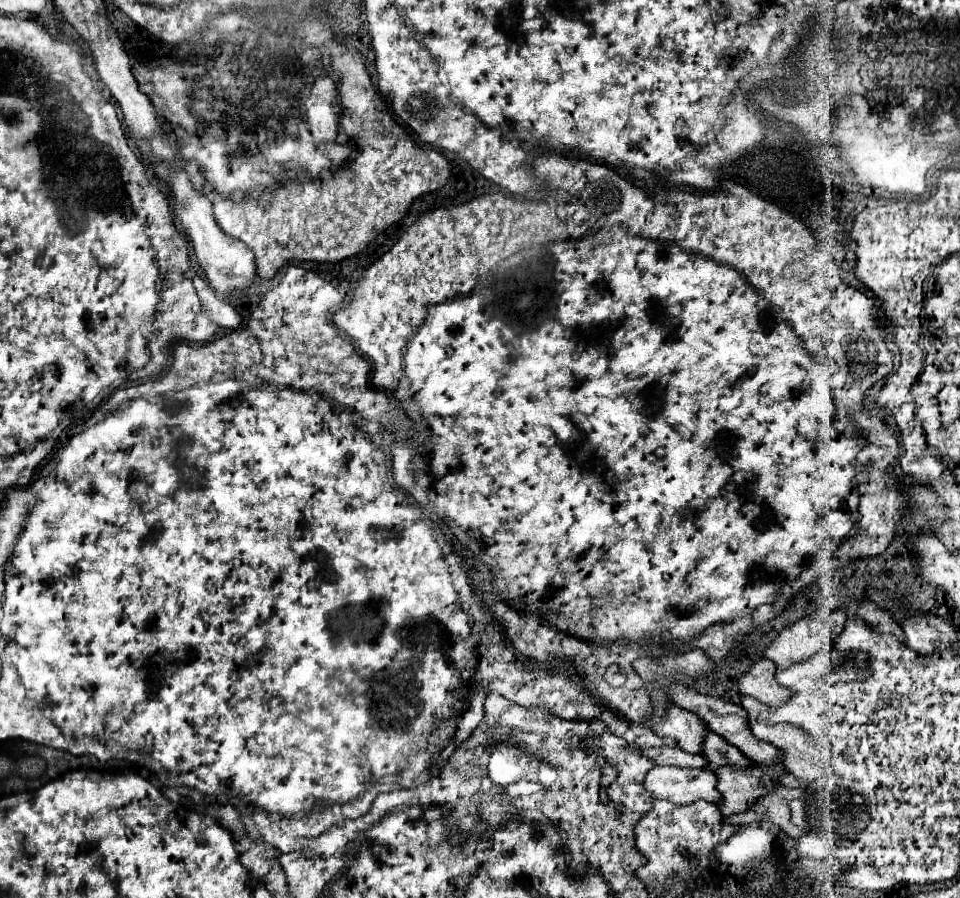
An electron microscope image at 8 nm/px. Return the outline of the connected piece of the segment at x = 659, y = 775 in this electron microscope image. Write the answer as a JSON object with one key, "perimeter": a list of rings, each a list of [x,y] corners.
{"perimeter":[[[654,765],[644,779],[644,787],[654,797],[674,801],[676,805],[686,805],[696,799],[718,803],[720,799],[720,793],[716,791],[716,775],[708,769]]]}

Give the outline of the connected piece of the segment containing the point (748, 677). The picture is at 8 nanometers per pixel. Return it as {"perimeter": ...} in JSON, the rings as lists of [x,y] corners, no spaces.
{"perimeter":[[[758,659],[750,669],[738,677],[738,693],[756,697],[764,705],[778,707],[788,699],[788,689],[780,687],[774,679],[776,665],[770,659]]]}

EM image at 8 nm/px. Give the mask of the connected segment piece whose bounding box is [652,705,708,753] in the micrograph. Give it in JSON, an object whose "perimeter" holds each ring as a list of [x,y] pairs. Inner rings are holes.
{"perimeter":[[[666,705],[664,715],[652,725],[652,731],[660,737],[676,739],[682,751],[700,753],[700,743],[708,729],[694,713],[680,709],[678,705]]]}

